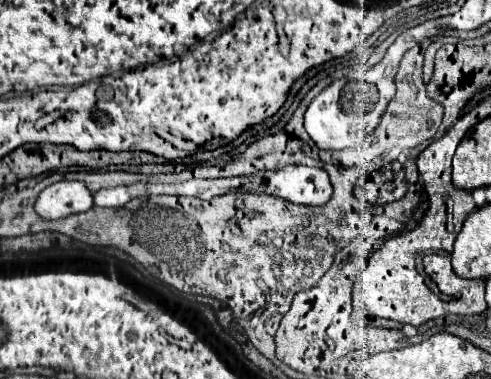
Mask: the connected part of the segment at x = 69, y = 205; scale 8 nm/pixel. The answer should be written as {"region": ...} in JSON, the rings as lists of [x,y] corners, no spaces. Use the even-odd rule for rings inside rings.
{"region":[[[60,181],[48,185],[36,199],[36,213],[42,219],[62,219],[92,207],[92,193],[80,181]]]}

